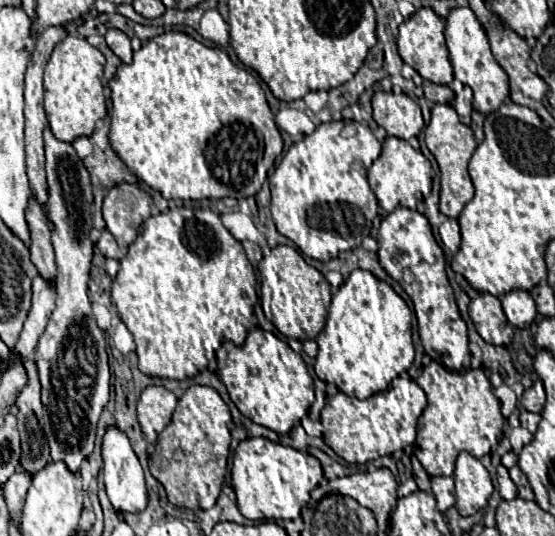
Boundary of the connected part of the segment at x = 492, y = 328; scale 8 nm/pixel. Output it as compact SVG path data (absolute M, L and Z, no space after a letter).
M488 292L478 294L468 306L468 314L470 314L478 334L488 344L508 346L512 342L514 326L504 316L500 300L496 296L492 296Z

